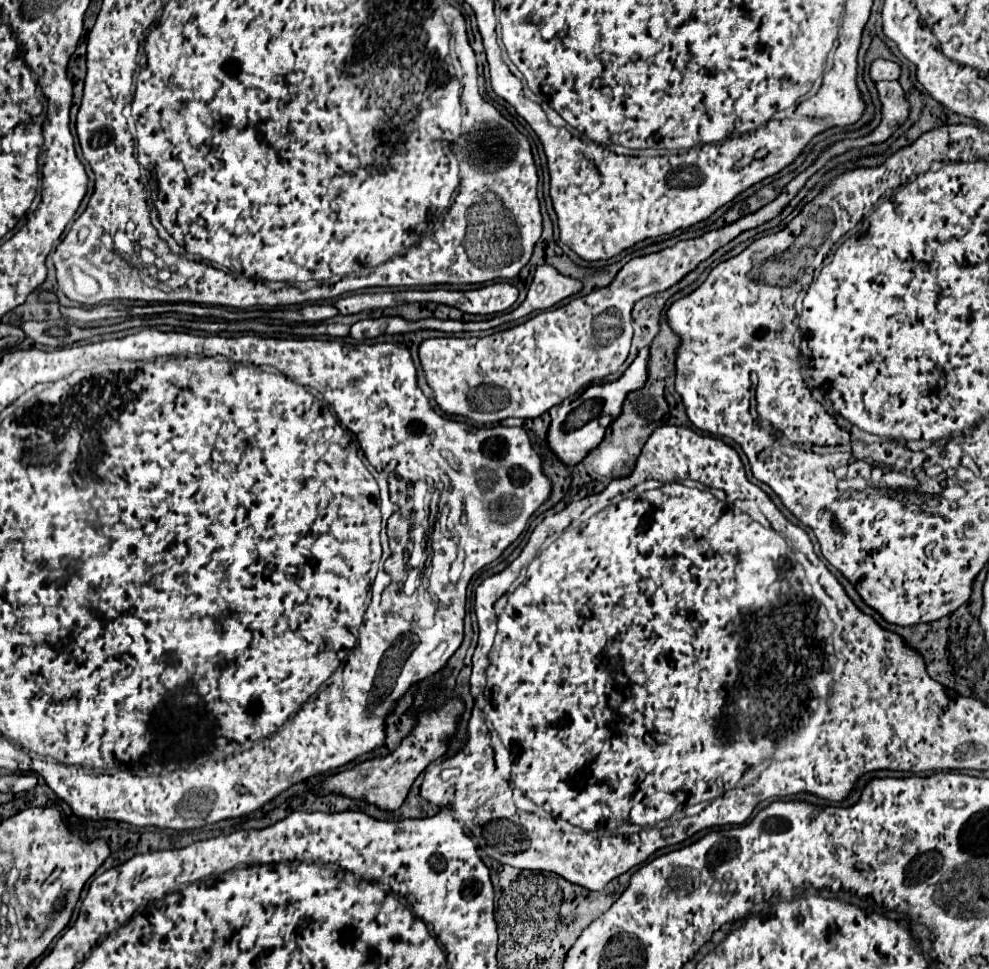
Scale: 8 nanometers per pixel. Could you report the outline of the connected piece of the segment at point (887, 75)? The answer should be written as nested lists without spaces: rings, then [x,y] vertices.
[[[875,60],[871,64],[871,70],[869,70],[869,76],[873,82],[879,82],[879,80],[897,80],[901,74],[899,66],[891,60]]]

